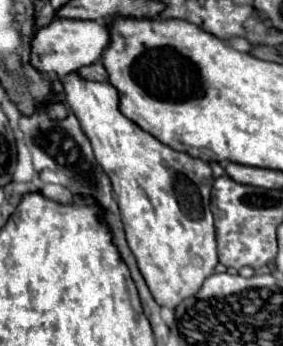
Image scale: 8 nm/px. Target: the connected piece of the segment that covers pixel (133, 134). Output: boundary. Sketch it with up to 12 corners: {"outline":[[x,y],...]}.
{"outline":[[59,79],[163,307],[217,261],[209,163]]}

